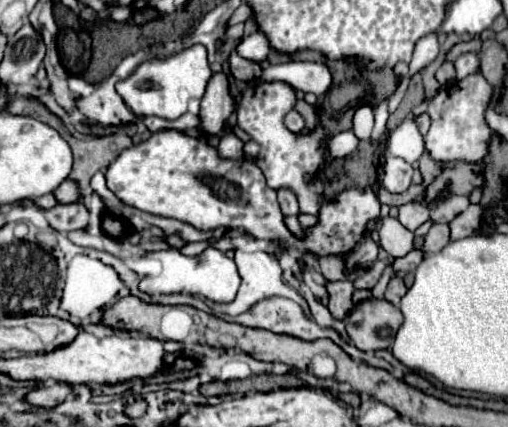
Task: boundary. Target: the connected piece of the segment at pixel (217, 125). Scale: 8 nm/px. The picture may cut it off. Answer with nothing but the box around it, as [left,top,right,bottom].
[199,72,235,136]

